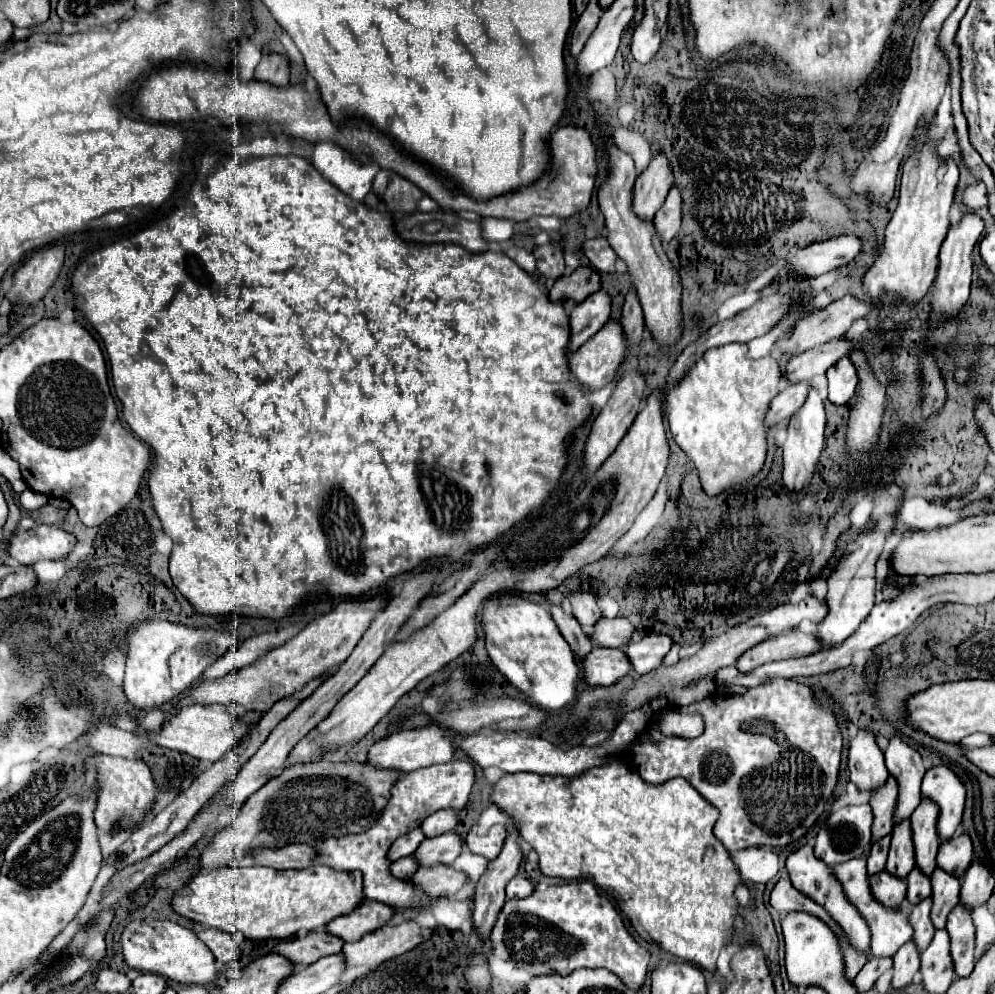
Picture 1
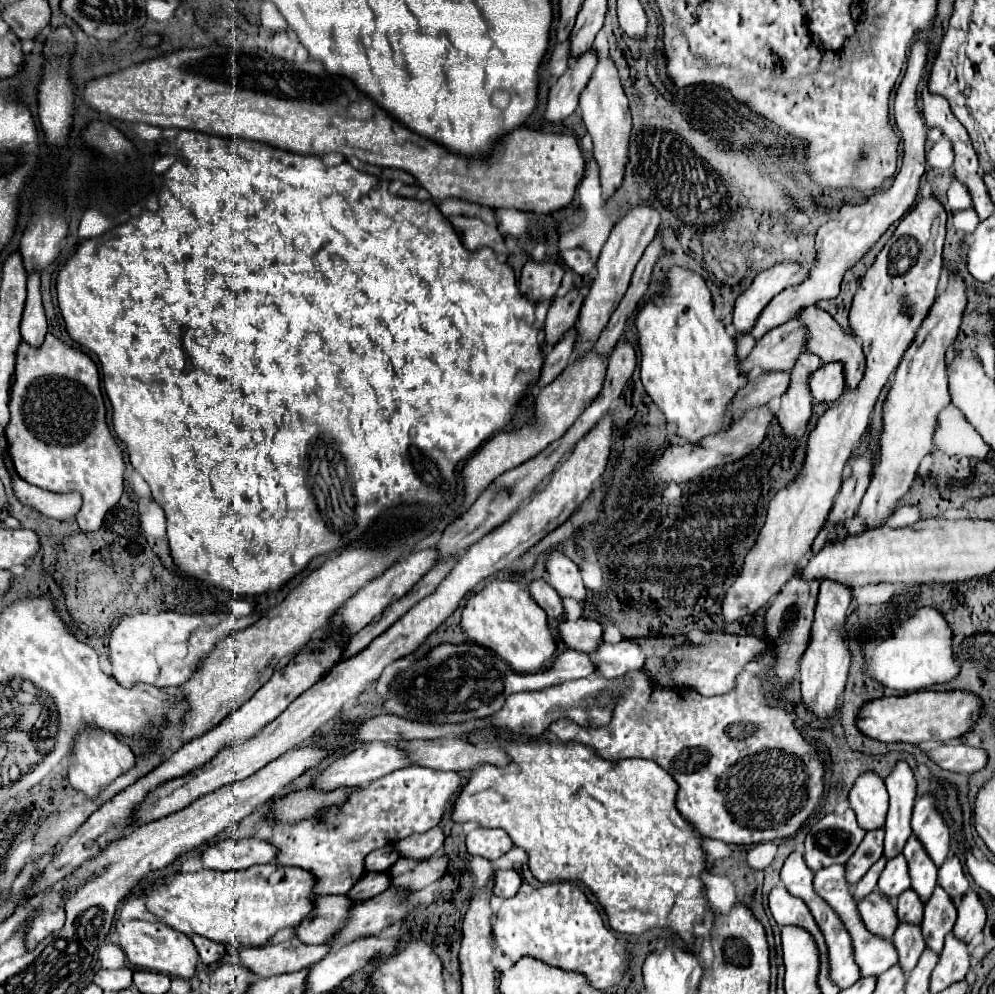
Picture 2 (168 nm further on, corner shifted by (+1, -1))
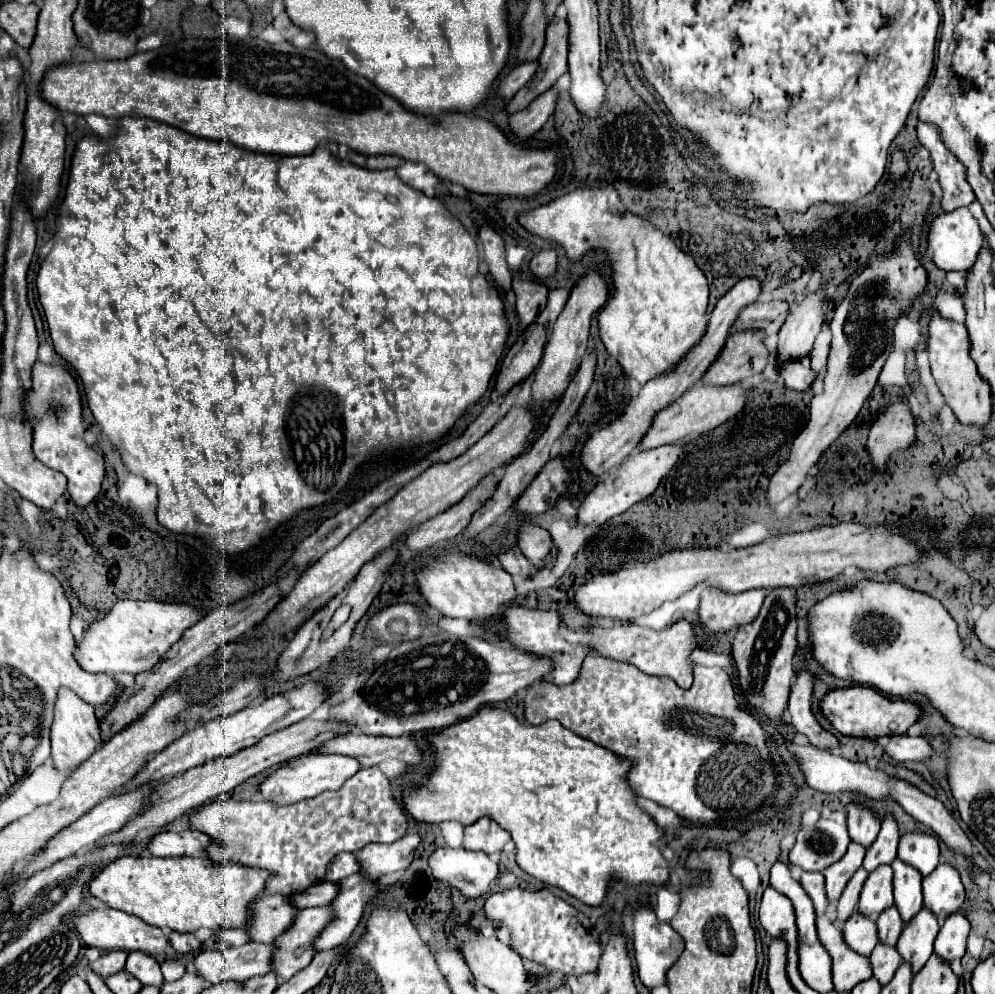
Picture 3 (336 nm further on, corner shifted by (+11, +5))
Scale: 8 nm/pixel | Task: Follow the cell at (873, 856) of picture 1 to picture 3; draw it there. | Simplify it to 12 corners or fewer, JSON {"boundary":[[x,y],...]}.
{"boundary":[[864,868],[850,878],[838,900],[838,922],[856,908],[862,884],[868,878]]}

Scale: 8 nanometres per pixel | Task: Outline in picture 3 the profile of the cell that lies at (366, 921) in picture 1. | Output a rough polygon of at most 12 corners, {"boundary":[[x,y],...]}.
{"boundary":[[290,896],[252,904],[252,940],[272,944],[294,924]]}

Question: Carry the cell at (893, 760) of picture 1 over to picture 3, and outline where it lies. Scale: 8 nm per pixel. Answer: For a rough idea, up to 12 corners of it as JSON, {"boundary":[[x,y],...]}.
{"boundary":[[886,812],[882,830],[868,848],[864,868],[892,864],[898,848],[898,824]]}

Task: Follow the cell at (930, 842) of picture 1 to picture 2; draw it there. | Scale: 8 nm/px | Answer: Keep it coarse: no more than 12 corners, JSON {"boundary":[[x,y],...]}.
{"boundary":[[914,836],[902,854],[912,890],[926,904],[936,888],[936,866]]}

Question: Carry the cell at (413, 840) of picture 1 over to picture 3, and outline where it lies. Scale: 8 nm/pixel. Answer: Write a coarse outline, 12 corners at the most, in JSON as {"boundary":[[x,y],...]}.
{"boundary":[[354,852],[338,854],[326,880],[342,880],[360,870]]}

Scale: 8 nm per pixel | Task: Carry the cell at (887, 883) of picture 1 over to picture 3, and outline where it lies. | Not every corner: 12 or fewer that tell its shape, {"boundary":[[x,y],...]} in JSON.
{"boundary":[[856,910],[844,922],[844,940],[870,956],[876,922]]}

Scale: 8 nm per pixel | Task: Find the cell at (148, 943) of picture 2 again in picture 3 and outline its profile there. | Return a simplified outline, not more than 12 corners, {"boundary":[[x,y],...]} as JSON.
{"boundary":[[112,908],[74,918],[88,946],[164,956],[160,928]]}

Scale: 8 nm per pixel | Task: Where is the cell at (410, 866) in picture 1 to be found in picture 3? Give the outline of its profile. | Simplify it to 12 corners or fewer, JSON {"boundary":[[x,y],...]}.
{"boundary":[[320,882],[292,894],[296,908],[326,906],[338,894],[338,882]]}

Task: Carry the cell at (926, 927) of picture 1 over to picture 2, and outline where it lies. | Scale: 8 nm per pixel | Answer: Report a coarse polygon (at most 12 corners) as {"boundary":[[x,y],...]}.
{"boundary":[[900,924],[892,936],[900,968],[910,974],[926,948],[920,926]]}

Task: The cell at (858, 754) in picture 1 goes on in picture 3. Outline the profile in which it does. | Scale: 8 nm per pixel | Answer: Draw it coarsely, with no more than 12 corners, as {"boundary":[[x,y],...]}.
{"boundary":[[848,804],[848,832],[870,846],[880,832],[878,814]]}

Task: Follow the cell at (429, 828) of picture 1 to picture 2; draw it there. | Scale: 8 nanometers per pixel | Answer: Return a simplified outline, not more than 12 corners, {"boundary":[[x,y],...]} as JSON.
{"boundary":[[438,826],[394,842],[402,858],[428,860],[444,844]]}

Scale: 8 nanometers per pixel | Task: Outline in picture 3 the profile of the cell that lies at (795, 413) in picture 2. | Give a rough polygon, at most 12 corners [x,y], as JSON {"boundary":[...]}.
{"boundary":[[810,294],[786,318],[776,348],[784,360],[810,356],[824,324],[824,296]]}

